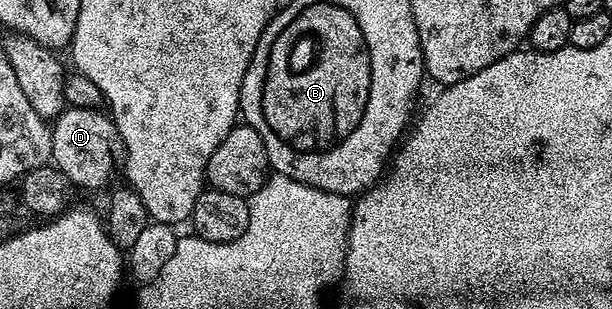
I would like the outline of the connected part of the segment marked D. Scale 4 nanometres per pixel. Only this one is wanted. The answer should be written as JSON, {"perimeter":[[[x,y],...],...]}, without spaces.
{"perimeter":[[[65,108],[51,126],[51,164],[70,179],[77,190],[100,189],[118,173],[118,158],[123,154],[124,144],[107,112],[97,109]]]}

